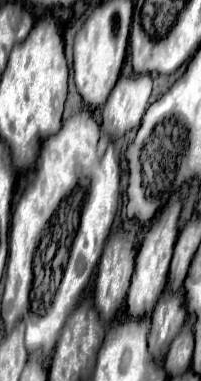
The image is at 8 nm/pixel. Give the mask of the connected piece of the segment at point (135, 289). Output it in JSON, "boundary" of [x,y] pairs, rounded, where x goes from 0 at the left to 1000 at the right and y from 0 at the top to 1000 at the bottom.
{"boundary":[[[900,512],[851,517],[831,543],[771,570],[771,580],[721,601],[721,627],[701,638],[701,654],[672,680],[672,711],[642,753],[642,780],[632,780],[632,832],[642,837],[701,837],[721,827],[761,822],[761,801],[781,801],[821,748],[831,748],[831,711],[841,690],[861,675],[861,643],[881,633],[881,575],[900,559]]]}

